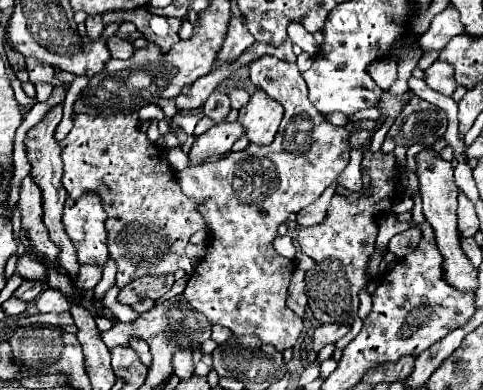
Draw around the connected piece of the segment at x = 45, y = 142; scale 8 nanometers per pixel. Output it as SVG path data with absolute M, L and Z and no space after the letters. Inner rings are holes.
M63 104L53 106L29 132L25 138L25 152L27 152L27 160L31 162L31 176L35 178L35 182L39 184L39 188L43 190L43 210L45 210L45 226L49 230L49 238L59 246L59 266L67 272L67 276L71 278L73 286L77 282L77 270L79 270L79 262L77 262L77 250L73 250L73 242L69 242L69 236L65 234L65 226L61 222L61 214L63 214L63 204L67 198L67 192L61 184L61 176L63 176L63 162L61 162L61 146L55 142L53 138L53 130L57 128L57 124L63 118Z

